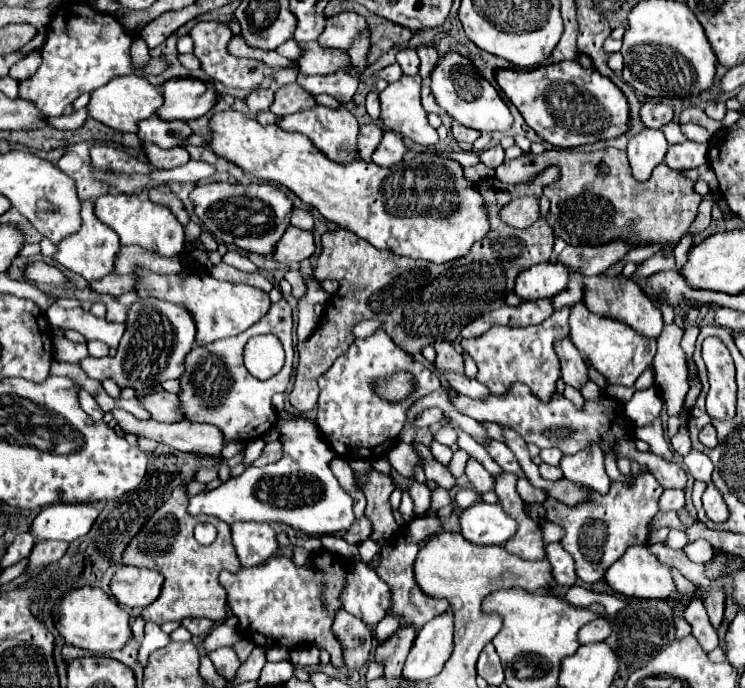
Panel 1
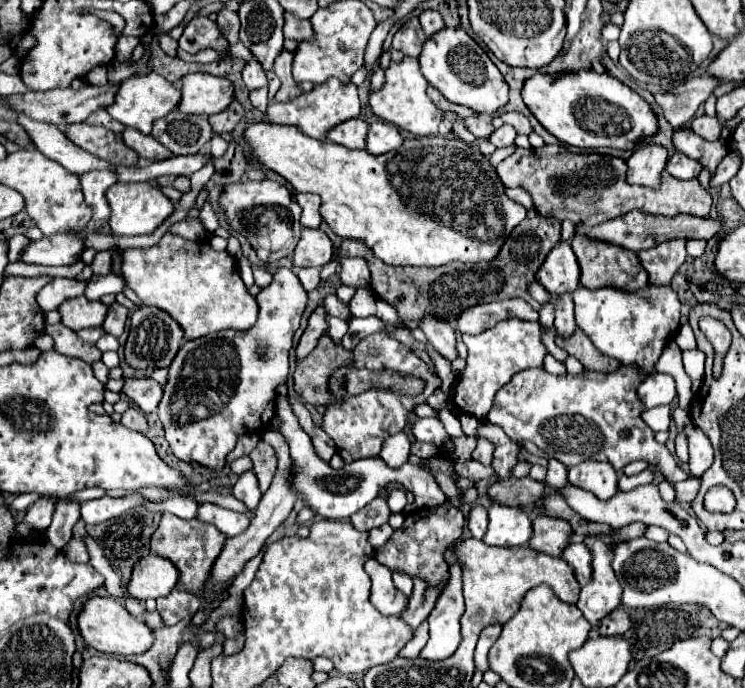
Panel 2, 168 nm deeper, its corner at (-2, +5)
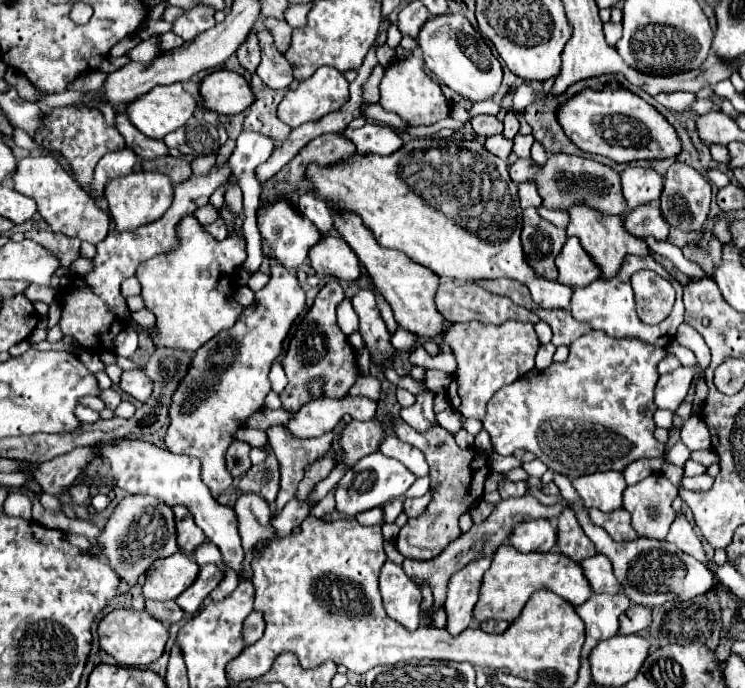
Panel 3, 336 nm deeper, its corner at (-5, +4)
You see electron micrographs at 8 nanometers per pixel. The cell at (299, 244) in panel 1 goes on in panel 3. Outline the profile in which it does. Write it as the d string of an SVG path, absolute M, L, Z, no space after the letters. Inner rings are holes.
M323 236L309 248L309 264L317 274L331 274L343 280L355 280L361 274L359 260L339 236Z

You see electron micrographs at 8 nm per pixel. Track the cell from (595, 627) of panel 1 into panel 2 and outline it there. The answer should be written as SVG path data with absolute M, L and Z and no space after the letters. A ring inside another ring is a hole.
M620 607L620 609L612 611L612 613L602 621L602 631L598 631L598 633L600 633L600 635L624 635L630 627L632 627L630 613Z

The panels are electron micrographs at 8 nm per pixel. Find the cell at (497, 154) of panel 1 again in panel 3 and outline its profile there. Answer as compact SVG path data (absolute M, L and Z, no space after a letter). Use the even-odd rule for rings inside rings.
M509 110L507 112L507 116L505 116L505 130L503 130L503 134L509 138L509 140L513 140L513 136L519 132L519 120L515 118L515 114Z

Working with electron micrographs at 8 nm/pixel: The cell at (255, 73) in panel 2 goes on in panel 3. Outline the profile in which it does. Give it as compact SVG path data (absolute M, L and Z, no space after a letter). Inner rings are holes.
M251 30L245 44L241 44L241 48L237 50L237 58L239 58L239 64L249 74L253 74L257 70L257 64L261 62L261 52L259 52L259 42L257 42L257 36L255 36L255 30Z

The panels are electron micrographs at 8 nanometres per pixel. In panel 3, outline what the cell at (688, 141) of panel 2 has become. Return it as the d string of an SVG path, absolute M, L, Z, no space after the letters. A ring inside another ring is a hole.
M707 168L707 170L705 170L705 176L707 176L707 180L709 180L713 186L717 186L717 188L723 188L723 186L729 184L729 176L727 176L725 172L721 172L719 168Z

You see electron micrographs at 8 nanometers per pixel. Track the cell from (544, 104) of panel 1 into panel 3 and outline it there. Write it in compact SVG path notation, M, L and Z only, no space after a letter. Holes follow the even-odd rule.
M585 88L557 108L557 122L577 148L607 156L615 162L667 158L681 152L681 140L675 128L651 104L627 88Z

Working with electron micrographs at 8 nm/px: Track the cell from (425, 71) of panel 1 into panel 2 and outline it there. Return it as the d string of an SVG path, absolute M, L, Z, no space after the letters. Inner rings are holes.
M434 9L422 11L422 13L420 13L420 23L422 23L422 29L424 29L424 33L426 33L428 37L434 35L434 31L442 29L442 25L444 25L442 15L440 15L438 11L434 11Z

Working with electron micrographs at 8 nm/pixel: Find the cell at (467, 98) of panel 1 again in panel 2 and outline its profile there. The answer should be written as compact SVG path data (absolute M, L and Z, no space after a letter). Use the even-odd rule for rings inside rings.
M444 27L428 37L418 61L420 71L428 83L440 89L440 93L452 103L460 103L472 107L478 113L490 115L504 107L508 101L508 83L504 81L502 73L490 61L488 53L464 29Z

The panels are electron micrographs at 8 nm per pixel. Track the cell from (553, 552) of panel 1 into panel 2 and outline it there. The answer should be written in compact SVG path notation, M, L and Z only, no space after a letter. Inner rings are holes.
M570 543L562 553L562 559L574 567L576 579L582 587L592 581L592 551L586 543Z

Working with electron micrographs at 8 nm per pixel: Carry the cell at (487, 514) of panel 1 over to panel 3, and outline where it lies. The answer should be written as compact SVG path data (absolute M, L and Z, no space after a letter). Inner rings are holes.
M529 520L515 524L509 544L521 552L549 552L557 546L557 534L549 520Z

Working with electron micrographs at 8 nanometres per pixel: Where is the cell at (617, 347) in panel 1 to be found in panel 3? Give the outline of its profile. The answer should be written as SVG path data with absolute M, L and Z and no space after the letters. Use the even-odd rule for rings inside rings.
M627 256L623 262L623 268L619 270L617 276L613 276L611 280L595 280L585 288L575 288L573 290L573 298L571 298L571 316L579 322L587 322L593 330L603 330L607 336L613 338L637 338L643 340L647 344L659 346L659 348L667 348L669 342L675 340L677 328L683 324L683 286L659 264L655 262L651 256L647 258L639 258L639 256ZM639 270L653 270L659 276L665 276L665 280L669 280L673 284L673 288L677 290L677 300L675 306L671 310L671 314L655 326L649 326L645 322L639 320L637 312L635 312L635 302L633 302L633 288L631 288L631 276Z

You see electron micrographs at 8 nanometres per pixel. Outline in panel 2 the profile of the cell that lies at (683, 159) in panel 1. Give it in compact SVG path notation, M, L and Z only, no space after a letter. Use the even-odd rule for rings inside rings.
M674 151L668 157L668 165L666 171L670 175L674 175L676 179L696 179L698 173L702 171L702 167L698 167L698 163L694 163L694 159L682 155L680 151Z

